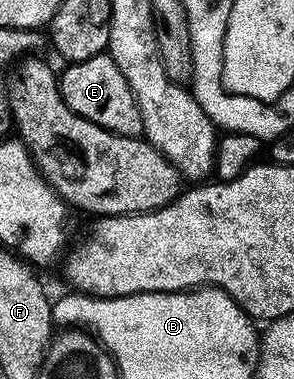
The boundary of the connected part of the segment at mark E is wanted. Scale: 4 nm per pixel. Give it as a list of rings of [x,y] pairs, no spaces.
[[[110,54],[98,56],[89,62],[72,64],[66,70],[68,72],[61,76],[63,97],[75,114],[118,136],[143,136],[141,106],[137,106],[137,98],[125,74],[121,74]]]

